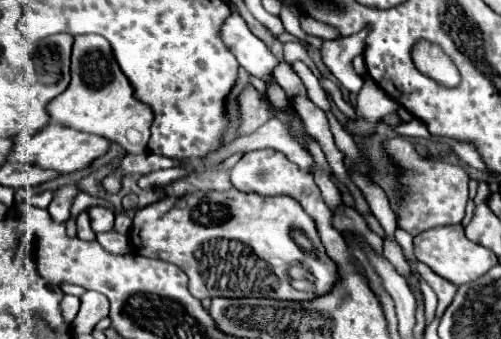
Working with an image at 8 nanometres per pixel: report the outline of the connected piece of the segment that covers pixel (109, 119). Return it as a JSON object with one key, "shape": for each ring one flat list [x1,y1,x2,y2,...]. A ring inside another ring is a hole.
{"shape":[[98,34,76,36,72,48,72,68,70,86,46,106,50,120,88,134,98,134,114,144,120,144,128,154,146,152,150,124,154,118,152,110,134,98,134,90,122,74,106,38]]}

